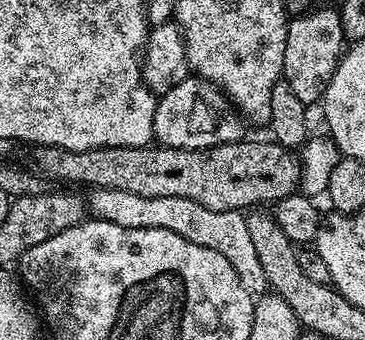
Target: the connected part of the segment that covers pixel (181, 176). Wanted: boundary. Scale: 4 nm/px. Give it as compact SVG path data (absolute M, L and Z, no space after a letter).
M243 139L241 141L233 141L232 143L224 143L223 145L213 145L207 149L177 149L176 147L151 143L148 145L141 145L140 147L100 147L99 149L89 149L88 151L72 151L71 149L56 147L55 145L40 145L33 150L34 166L32 166L32 169L39 178L47 177L50 181L68 181L72 184L69 186L72 187L78 187L78 184L84 184L86 185L85 187L132 191L132 195L148 195L149 197L176 195L180 199L192 199L192 203L200 203L200 207L208 207L208 211L246 211L251 207L261 206L258 205L261 201L273 203L280 199L284 199L288 195L299 192L302 165L299 154L295 152L295 150L286 149L273 139L265 140L266 141L249 141L249 139Z

